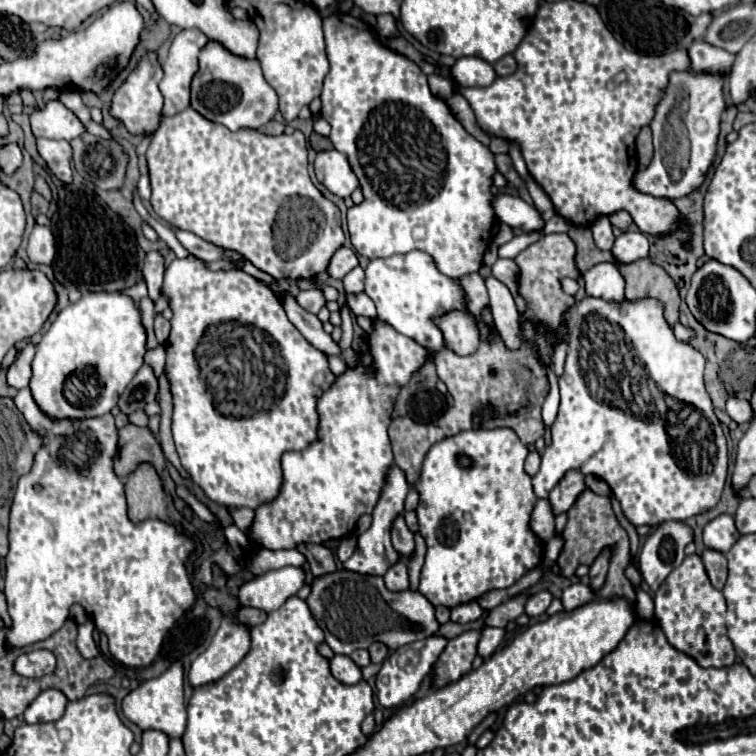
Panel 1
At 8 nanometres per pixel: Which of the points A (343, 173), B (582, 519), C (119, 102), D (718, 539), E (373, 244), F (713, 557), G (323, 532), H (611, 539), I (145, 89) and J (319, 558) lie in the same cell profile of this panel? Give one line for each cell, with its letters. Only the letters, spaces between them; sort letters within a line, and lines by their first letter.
A
B H
C I
D
E
F
G
J

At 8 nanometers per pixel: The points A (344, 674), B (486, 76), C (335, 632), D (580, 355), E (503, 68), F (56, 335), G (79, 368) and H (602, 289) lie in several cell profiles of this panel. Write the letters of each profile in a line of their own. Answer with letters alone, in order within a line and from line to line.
A
B
C
D
E
F G
H

